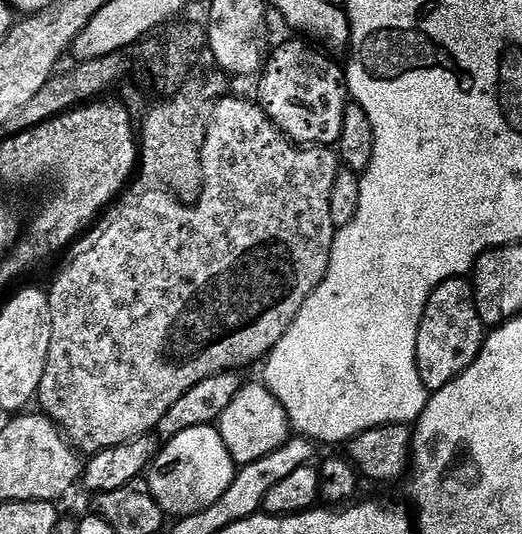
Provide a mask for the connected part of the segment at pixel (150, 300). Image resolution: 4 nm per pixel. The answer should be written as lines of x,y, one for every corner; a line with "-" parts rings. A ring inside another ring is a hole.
226,96
219,101
214,102
211,107
211,117
207,122
205,131
205,143
201,149
201,199
192,204
186,204
177,201
168,190
164,188
149,188
146,194
126,193
125,206
112,205
104,211
97,219
95,225
88,232
84,233
71,247
71,255
73,259
62,268
57,274
57,279
53,282
53,287
48,287
49,307
51,308
51,352
47,356
47,368
43,372
43,380
37,389
36,401
41,402
40,409
49,417
49,419
61,429
62,434
73,443
74,447
82,455
92,456
103,452
107,448
115,448
119,444
127,444
133,442
137,438
143,438
152,435
156,431
157,426
163,420
163,416
167,416
167,412
175,403
180,400
186,392
191,392
191,388
195,388
195,384
199,384
199,380
207,380
209,376
222,374
228,370
244,371
244,366
249,366
252,362
260,363
262,360
268,359
269,353
277,347
279,340
283,340
283,336
287,332
287,328
291,328
291,324
295,320
295,316
299,316
299,312
303,308
303,304
311,296
311,292
315,292
315,288
319,288
321,281
327,276
327,268
331,260
331,248
333,247
333,235
335,227
331,220
331,192
335,187
336,176
339,171
339,158
332,149
323,146
298,146
296,142
290,140
283,131
268,116
261,111
260,105
256,101
244,102
241,98
233,98
234,96

